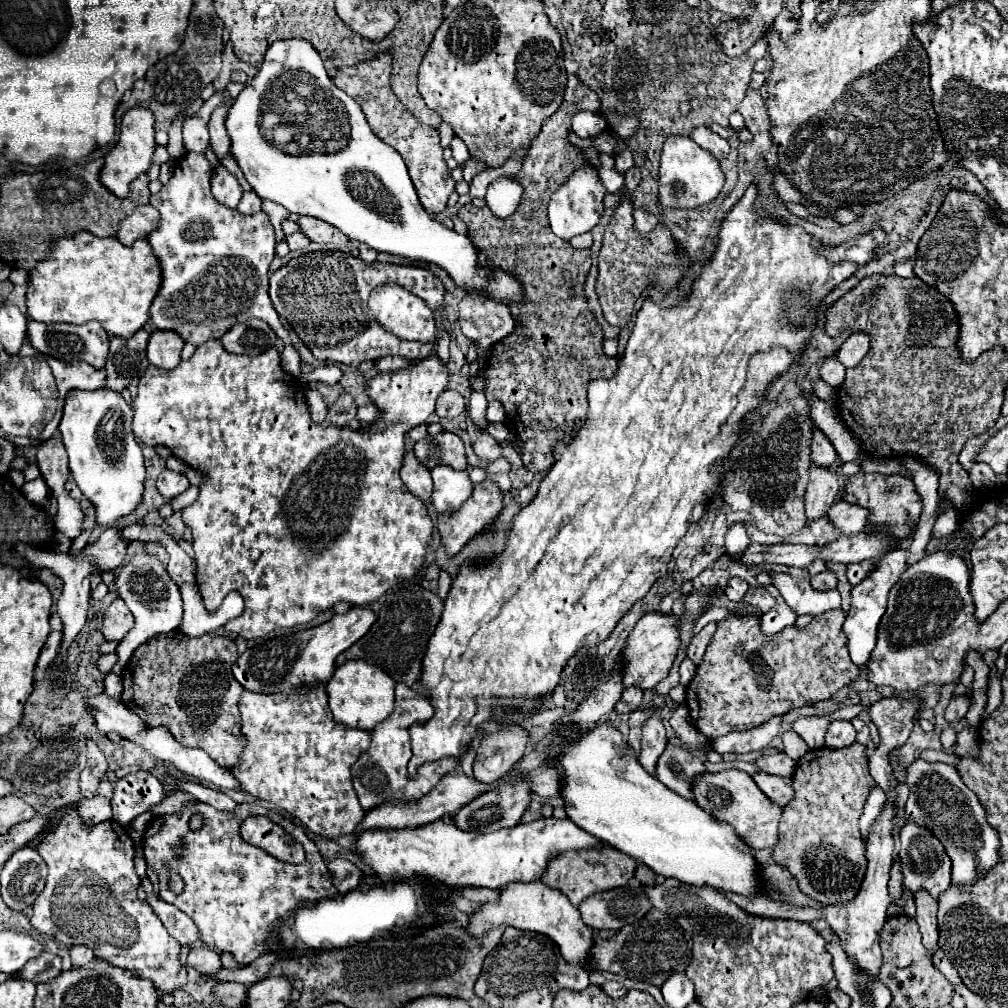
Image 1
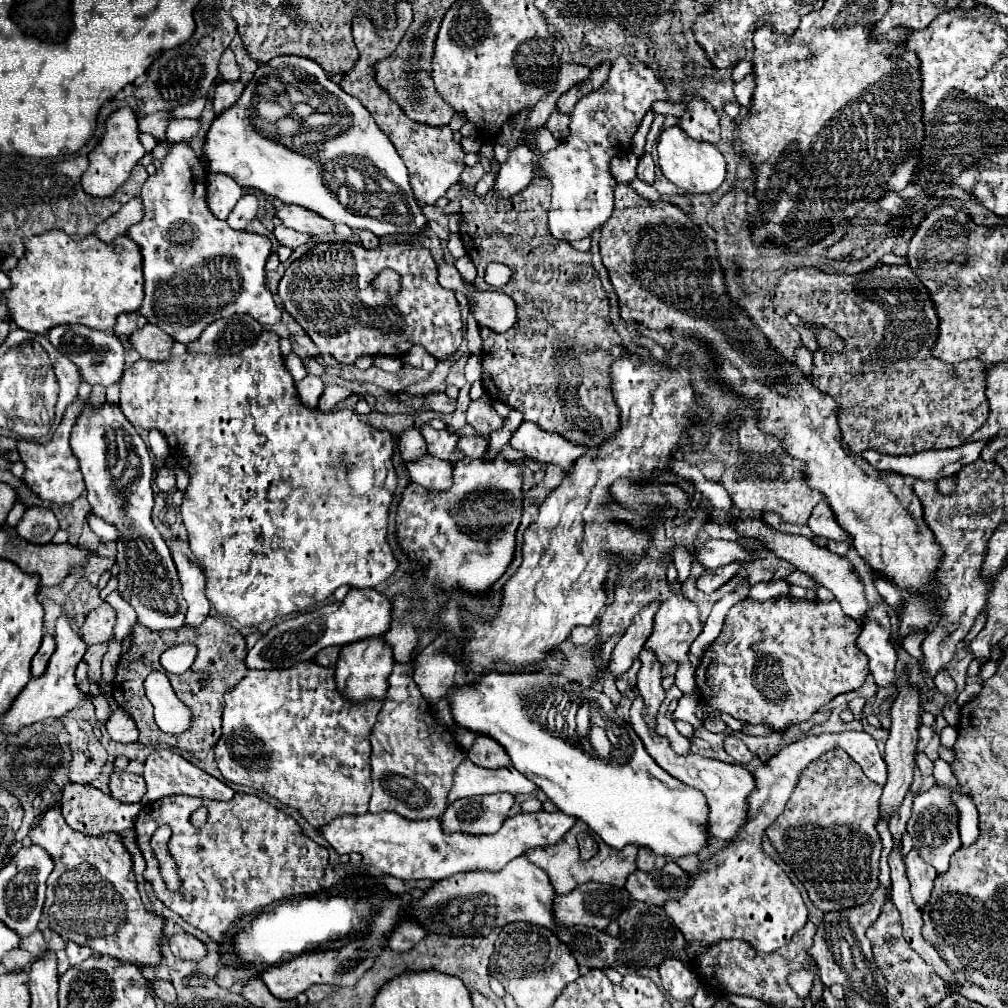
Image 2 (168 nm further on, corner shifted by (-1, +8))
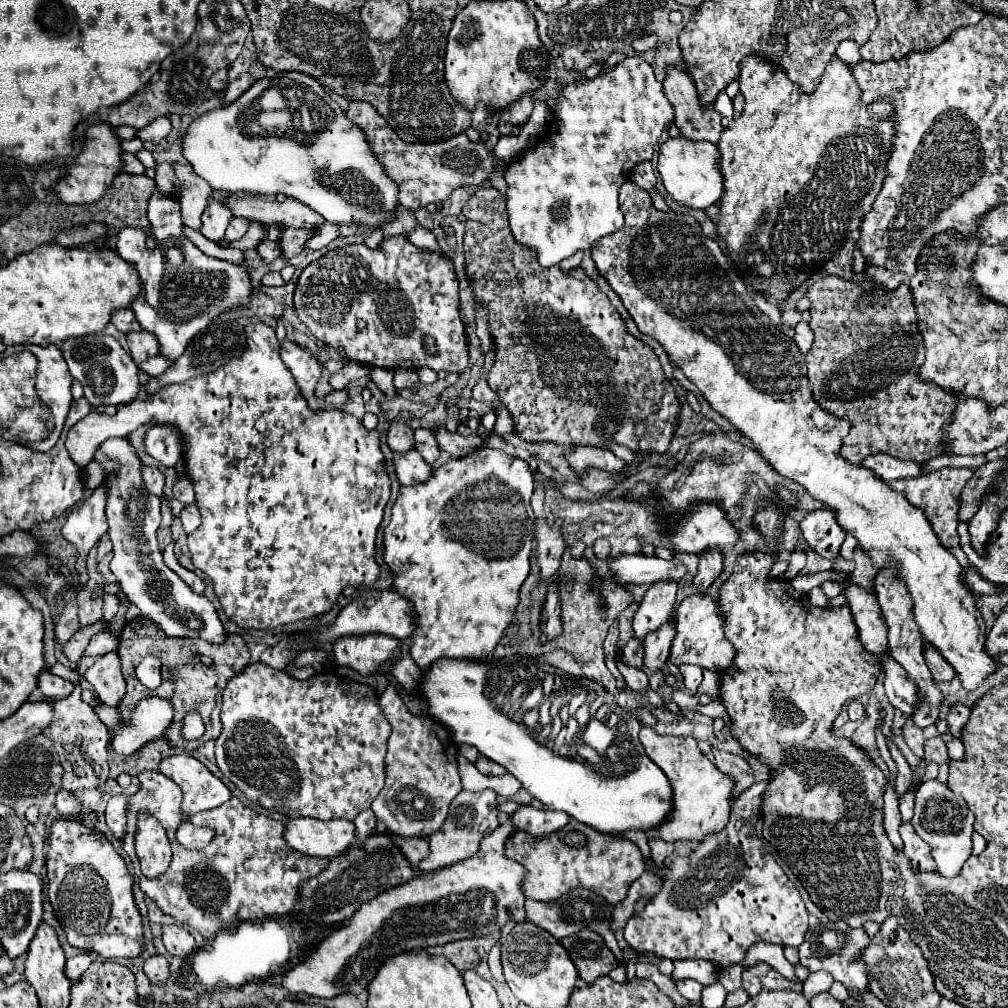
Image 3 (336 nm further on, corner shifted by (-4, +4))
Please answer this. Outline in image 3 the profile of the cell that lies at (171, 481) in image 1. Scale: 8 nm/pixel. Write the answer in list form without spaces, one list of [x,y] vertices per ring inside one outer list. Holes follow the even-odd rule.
[[[144,466],[142,468],[142,478],[144,478],[144,484],[146,484],[150,494],[156,494],[156,496],[164,494],[164,474],[158,468]]]

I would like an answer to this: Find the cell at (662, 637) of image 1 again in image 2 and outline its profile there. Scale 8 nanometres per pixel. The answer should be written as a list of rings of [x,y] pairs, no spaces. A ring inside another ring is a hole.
[[[677,594],[677,596],[671,596],[669,600],[665,600],[661,604],[661,608],[657,610],[655,614],[655,626],[653,626],[653,632],[645,644],[645,648],[653,650],[657,660],[661,664],[671,664],[676,662],[679,667],[675,674],[675,685],[681,688],[683,694],[694,694],[696,689],[695,682],[695,668],[691,666],[688,659],[689,648],[693,644],[693,640],[701,634],[703,626],[701,626],[701,614],[699,614],[699,608],[687,600],[685,596]]]

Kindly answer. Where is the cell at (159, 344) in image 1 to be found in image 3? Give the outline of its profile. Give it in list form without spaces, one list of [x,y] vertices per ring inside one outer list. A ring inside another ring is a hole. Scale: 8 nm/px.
[[[144,330],[130,332],[126,340],[128,340],[128,348],[136,364],[142,364],[144,360],[160,354],[160,344],[156,342],[156,336],[152,336],[152,332],[144,332]]]

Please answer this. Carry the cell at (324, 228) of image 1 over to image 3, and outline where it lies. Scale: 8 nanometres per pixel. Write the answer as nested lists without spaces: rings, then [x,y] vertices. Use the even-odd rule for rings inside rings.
[[[240,198],[240,200],[226,200],[228,208],[234,216],[244,216],[248,220],[258,220],[266,226],[280,226],[280,228],[312,228],[318,230],[324,224],[324,218],[316,214],[312,208],[298,204],[292,198],[282,202],[264,200],[264,198]]]

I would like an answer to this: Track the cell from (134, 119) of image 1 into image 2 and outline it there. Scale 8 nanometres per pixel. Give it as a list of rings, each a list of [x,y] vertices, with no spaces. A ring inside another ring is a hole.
[[[119,108],[105,120],[105,134],[99,142],[99,146],[89,154],[89,168],[85,170],[85,176],[81,176],[81,186],[85,194],[105,198],[111,196],[127,178],[131,168],[143,158],[145,148],[139,142],[139,128],[137,128],[137,116],[131,108]]]

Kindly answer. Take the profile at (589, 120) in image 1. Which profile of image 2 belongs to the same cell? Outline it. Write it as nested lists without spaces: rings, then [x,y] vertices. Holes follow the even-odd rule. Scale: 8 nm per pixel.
[[[637,58],[613,60],[607,82],[585,94],[569,114],[569,136],[561,144],[541,156],[533,154],[527,146],[515,146],[509,158],[501,164],[495,192],[510,198],[527,184],[543,174],[551,182],[551,208],[548,211],[548,228],[557,240],[581,240],[597,230],[611,218],[613,212],[613,190],[615,178],[609,172],[609,164],[615,156],[628,153],[633,134],[637,132],[643,116],[651,110],[653,102],[667,100],[669,94],[665,84],[657,80],[653,70]]]

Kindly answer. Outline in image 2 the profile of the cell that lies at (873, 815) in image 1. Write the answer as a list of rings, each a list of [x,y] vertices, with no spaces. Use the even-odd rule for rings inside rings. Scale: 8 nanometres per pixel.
[[[867,732],[807,736],[783,748],[769,762],[761,764],[753,772],[757,788],[747,798],[745,826],[733,840],[729,840],[727,848],[715,852],[715,856],[709,860],[701,860],[701,870],[689,878],[687,890],[681,898],[669,898],[663,904],[663,912],[673,920],[687,942],[701,940],[707,944],[717,944],[721,940],[745,940],[757,950],[773,952],[785,946],[807,924],[807,908],[799,890],[763,852],[761,836],[765,828],[781,814],[781,808],[785,808],[801,770],[831,748],[845,750],[863,768],[869,780],[885,784],[887,764],[883,762],[875,740]]]

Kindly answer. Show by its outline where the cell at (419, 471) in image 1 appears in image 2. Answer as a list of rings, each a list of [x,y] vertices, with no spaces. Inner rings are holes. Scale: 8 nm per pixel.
[[[407,428],[401,432],[399,450],[401,450],[401,458],[405,462],[409,462],[413,458],[421,458],[425,454],[425,440],[417,428]]]

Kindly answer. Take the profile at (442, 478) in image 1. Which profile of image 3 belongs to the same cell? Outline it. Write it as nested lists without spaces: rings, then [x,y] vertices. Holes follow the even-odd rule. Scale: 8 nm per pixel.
[[[410,450],[406,454],[394,454],[394,466],[402,486],[420,484],[428,480],[428,476],[432,476],[434,472],[430,464],[424,464],[424,458],[416,450]]]

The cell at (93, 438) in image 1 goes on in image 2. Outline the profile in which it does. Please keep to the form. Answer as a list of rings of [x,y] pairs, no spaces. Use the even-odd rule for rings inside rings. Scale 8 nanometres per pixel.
[[[81,384],[79,388],[81,400],[85,400],[83,414],[77,418],[77,424],[71,432],[71,450],[79,458],[81,472],[85,476],[85,488],[87,488],[87,500],[91,504],[91,512],[105,522],[113,524],[117,528],[117,566],[119,566],[119,594],[135,608],[137,622],[145,624],[153,630],[179,630],[185,626],[185,614],[187,614],[187,602],[181,596],[181,584],[175,570],[175,564],[171,560],[171,552],[161,538],[159,530],[151,522],[151,510],[153,510],[153,490],[151,490],[151,458],[145,448],[145,442],[135,432],[135,428],[125,420],[119,406],[105,404],[103,408],[93,408],[87,404],[89,398],[89,386]]]

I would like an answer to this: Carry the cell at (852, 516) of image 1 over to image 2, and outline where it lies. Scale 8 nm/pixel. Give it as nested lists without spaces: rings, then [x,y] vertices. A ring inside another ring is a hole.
[[[821,500],[813,508],[813,512],[811,512],[809,520],[807,520],[807,526],[811,528],[813,536],[823,536],[823,538],[835,540],[835,542],[849,540],[849,534],[837,524],[837,520],[835,520],[829,504],[825,504],[825,500]]]

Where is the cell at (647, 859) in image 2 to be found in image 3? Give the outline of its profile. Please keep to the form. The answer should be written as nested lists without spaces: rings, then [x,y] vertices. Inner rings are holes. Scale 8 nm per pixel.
[[[650,838],[648,844],[650,844],[652,860],[656,862],[656,866],[662,866],[664,860],[666,860],[668,856],[672,856],[672,852],[674,852],[674,844],[672,844],[672,842],[664,842],[664,840],[660,840],[660,838]]]

